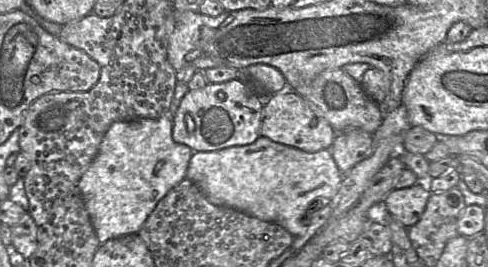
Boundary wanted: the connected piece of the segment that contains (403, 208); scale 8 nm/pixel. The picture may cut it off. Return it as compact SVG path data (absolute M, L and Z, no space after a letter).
M426 182L391 190L384 198L385 211L404 227L410 228L422 217L431 195Z

